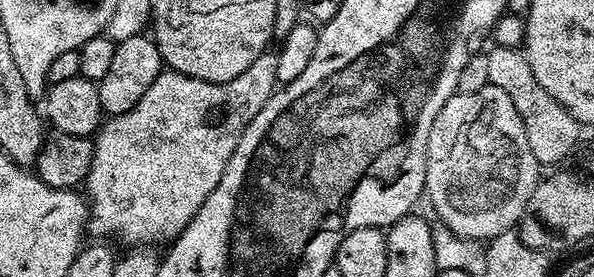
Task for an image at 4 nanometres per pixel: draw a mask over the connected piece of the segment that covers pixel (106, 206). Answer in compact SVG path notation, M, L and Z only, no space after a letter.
M273 51L261 53L259 59L255 59L255 63L251 63L251 67L247 67L247 71L243 71L243 75L239 75L227 83L211 83L203 79L195 79L191 75L162 71L155 79L155 83L151 83L151 87L147 87L147 92L143 94L143 99L139 99L139 103L135 103L135 107L131 107L131 111L127 111L118 117L109 117L95 134L91 171L83 182L84 192L91 202L88 228L92 232L94 229L101 236L98 238L101 239L118 237L125 244L125 247L153 247L158 244L156 241L172 242L174 237L179 236L185 230L187 223L191 223L191 219L197 214L199 207L203 207L207 195L211 195L211 191L215 191L215 187L219 187L219 179L223 179L223 171L227 167L227 163L243 135L243 131L247 131L251 119L255 119L255 115L259 115L259 111L263 111L265 104L273 98L278 85L277 54Z

